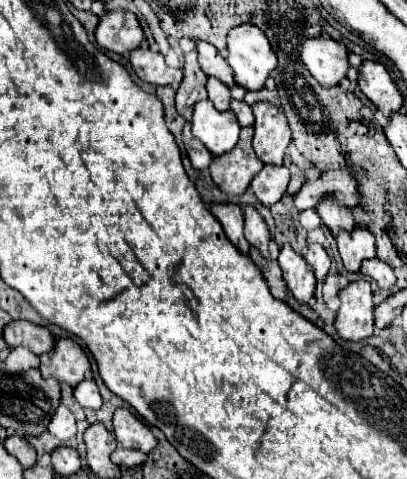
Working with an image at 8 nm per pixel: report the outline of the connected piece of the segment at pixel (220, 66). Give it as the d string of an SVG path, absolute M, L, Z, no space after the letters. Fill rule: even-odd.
M195 41L197 43L197 53L199 53L199 65L205 71L205 75L209 77L217 77L219 81L223 81L229 89L235 87L235 79L233 79L233 69L229 67L229 63L217 53L217 49L211 43L205 41Z

